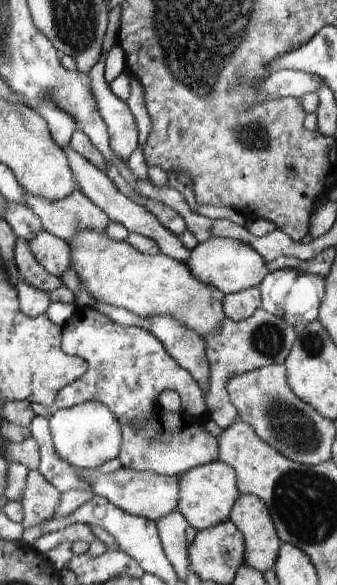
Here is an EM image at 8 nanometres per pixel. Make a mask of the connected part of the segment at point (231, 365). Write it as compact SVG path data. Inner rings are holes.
M259 308L251 317L238 322L225 317L216 334L203 336L204 352L210 367L208 388L204 391L205 418L212 419L221 429L227 429L237 420L238 411L227 393L227 381L271 364L283 364L296 340L296 333L297 329L288 321Z

